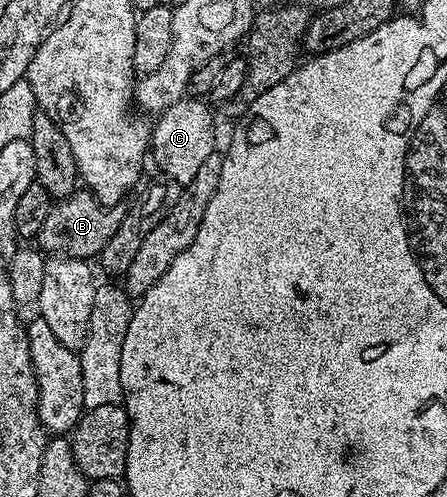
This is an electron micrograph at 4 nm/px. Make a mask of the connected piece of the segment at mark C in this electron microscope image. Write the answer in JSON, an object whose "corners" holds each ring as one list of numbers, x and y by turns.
{"corners":[[184,97,173,103,169,109,158,114,156,123,151,127,151,146,149,148,150,158,155,159,157,166,163,170,162,174,168,179,177,181,180,185,193,181,193,177,201,169,211,155,216,154,215,147,215,119,206,100,199,97]]}

